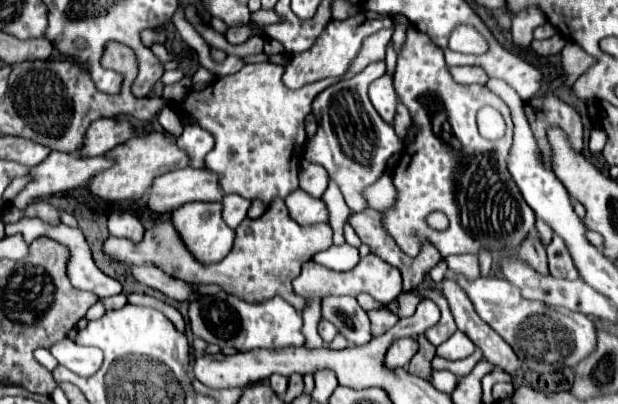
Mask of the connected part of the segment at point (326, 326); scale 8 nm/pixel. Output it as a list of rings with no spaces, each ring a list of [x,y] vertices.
[[[321,319],[321,323],[319,323],[319,335],[323,337],[325,345],[329,345],[329,343],[333,341],[333,337],[337,335],[337,327],[335,327],[333,323],[329,323],[329,321]]]

